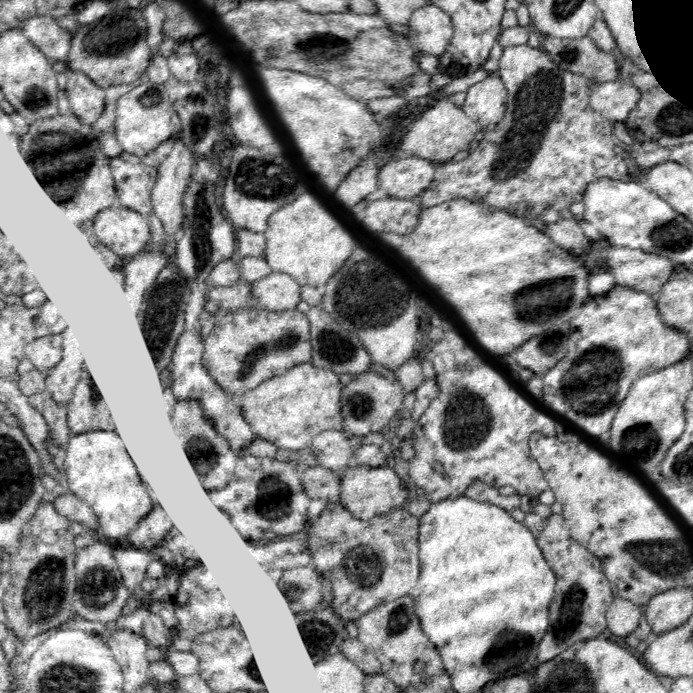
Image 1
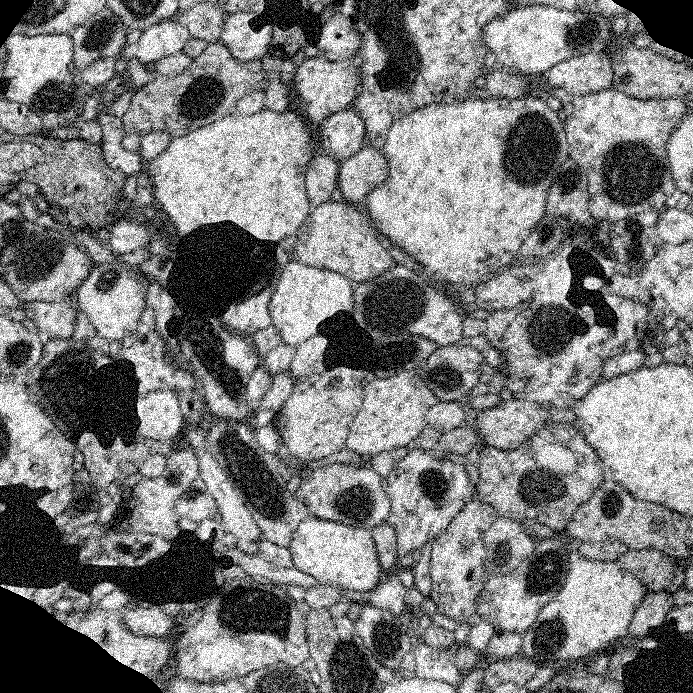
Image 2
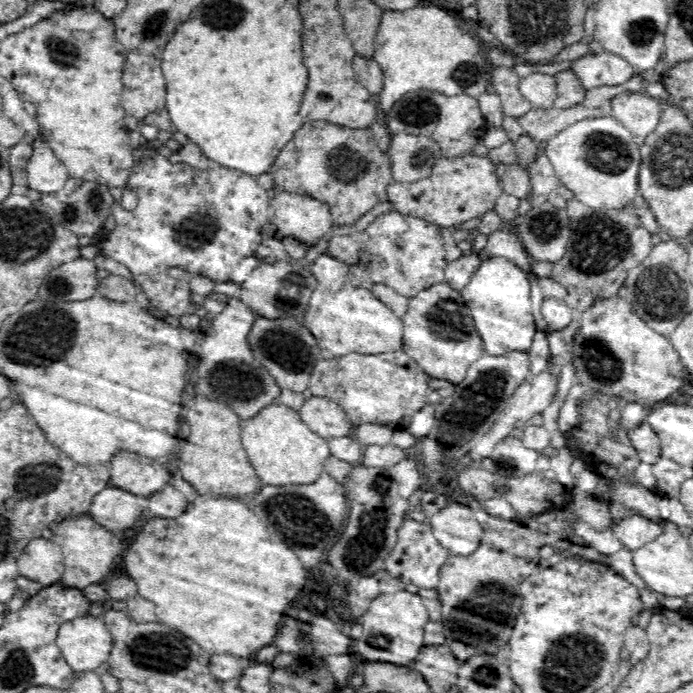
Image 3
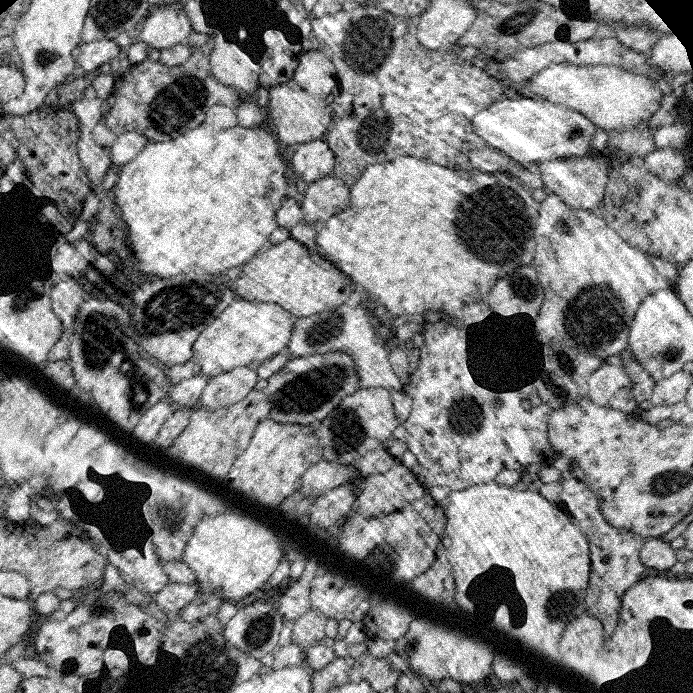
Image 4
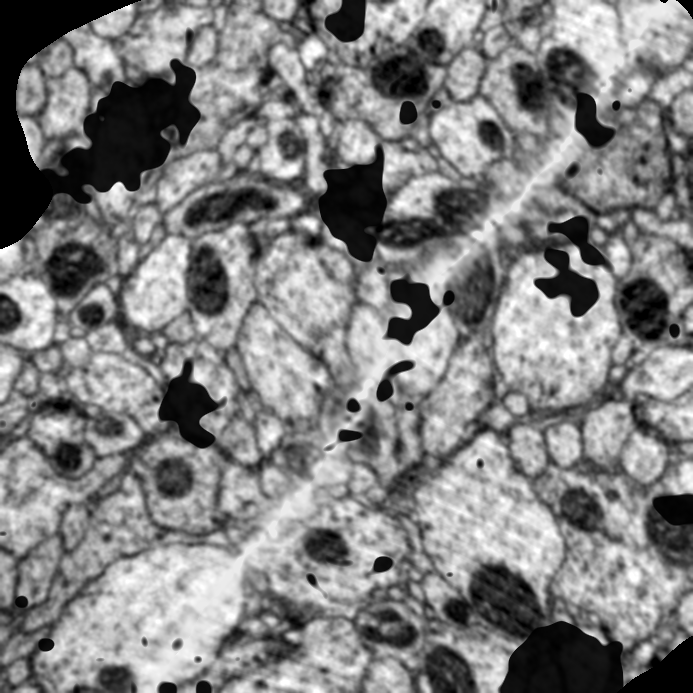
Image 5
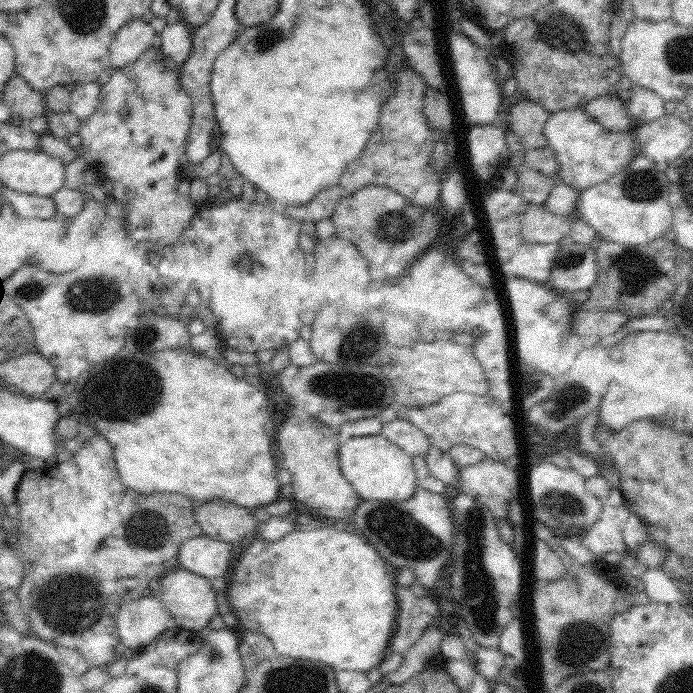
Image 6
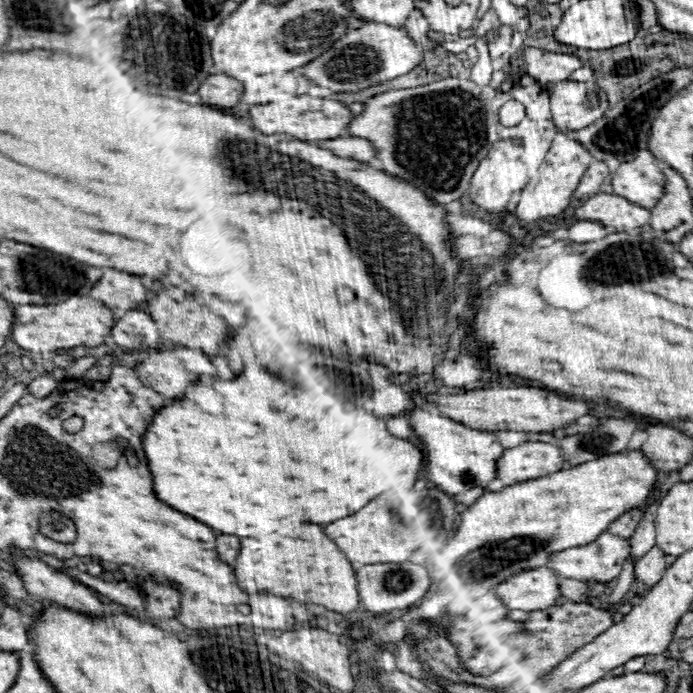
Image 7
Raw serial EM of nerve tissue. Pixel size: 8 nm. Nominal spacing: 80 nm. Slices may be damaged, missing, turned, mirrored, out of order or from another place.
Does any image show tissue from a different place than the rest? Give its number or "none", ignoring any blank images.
7

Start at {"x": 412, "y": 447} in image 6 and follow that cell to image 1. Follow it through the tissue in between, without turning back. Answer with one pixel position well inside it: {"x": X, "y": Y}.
{"x": 280, "y": 292}

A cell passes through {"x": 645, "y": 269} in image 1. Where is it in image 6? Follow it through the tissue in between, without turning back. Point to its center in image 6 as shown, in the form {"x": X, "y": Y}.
{"x": 29, "y": 374}

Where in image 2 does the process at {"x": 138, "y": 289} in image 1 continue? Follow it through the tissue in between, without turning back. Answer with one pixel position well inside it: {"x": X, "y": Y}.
{"x": 238, "y": 522}

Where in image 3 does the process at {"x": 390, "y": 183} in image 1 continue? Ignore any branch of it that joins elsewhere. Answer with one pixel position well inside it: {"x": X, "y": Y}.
{"x": 114, "y": 509}

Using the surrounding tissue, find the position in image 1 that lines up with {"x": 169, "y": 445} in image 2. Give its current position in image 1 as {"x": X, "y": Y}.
{"x": 121, "y": 262}

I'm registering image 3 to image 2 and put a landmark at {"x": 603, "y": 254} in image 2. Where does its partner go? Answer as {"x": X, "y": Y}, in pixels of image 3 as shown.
{"x": 112, "y": 228}

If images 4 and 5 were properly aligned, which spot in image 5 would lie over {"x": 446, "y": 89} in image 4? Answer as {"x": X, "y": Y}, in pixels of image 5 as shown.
{"x": 632, "y": 605}

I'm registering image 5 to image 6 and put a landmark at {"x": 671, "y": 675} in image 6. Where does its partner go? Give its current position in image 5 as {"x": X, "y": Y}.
{"x": 370, "y": 3}

